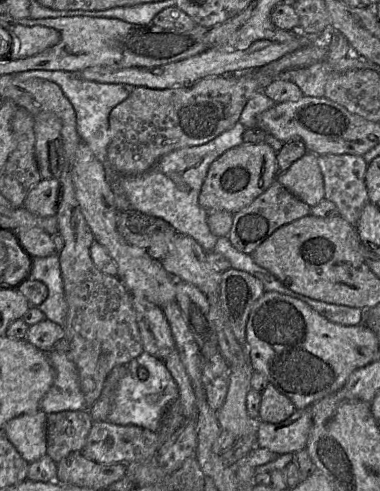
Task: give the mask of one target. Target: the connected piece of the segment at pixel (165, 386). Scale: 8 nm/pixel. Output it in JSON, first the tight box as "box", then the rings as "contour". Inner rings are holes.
{"box":[106,350,179,431],"contour":[[[144,350],[137,359],[132,359],[126,366],[127,373],[118,383],[113,405],[106,421],[121,425],[136,425],[157,431],[166,406],[179,397],[178,385],[164,362]],[[139,366],[145,367],[149,372],[145,380],[140,380],[137,375]]]}

